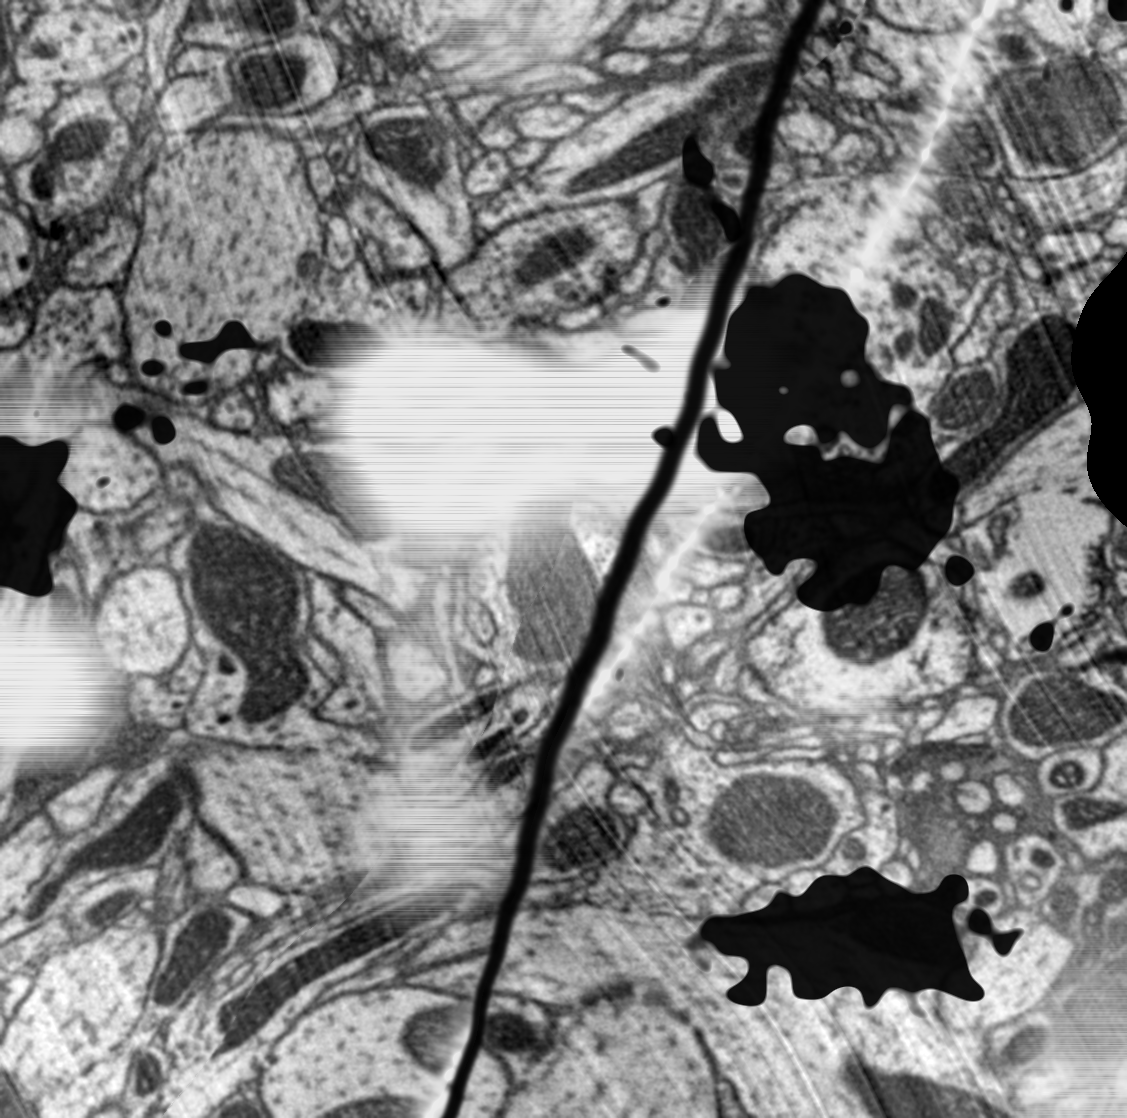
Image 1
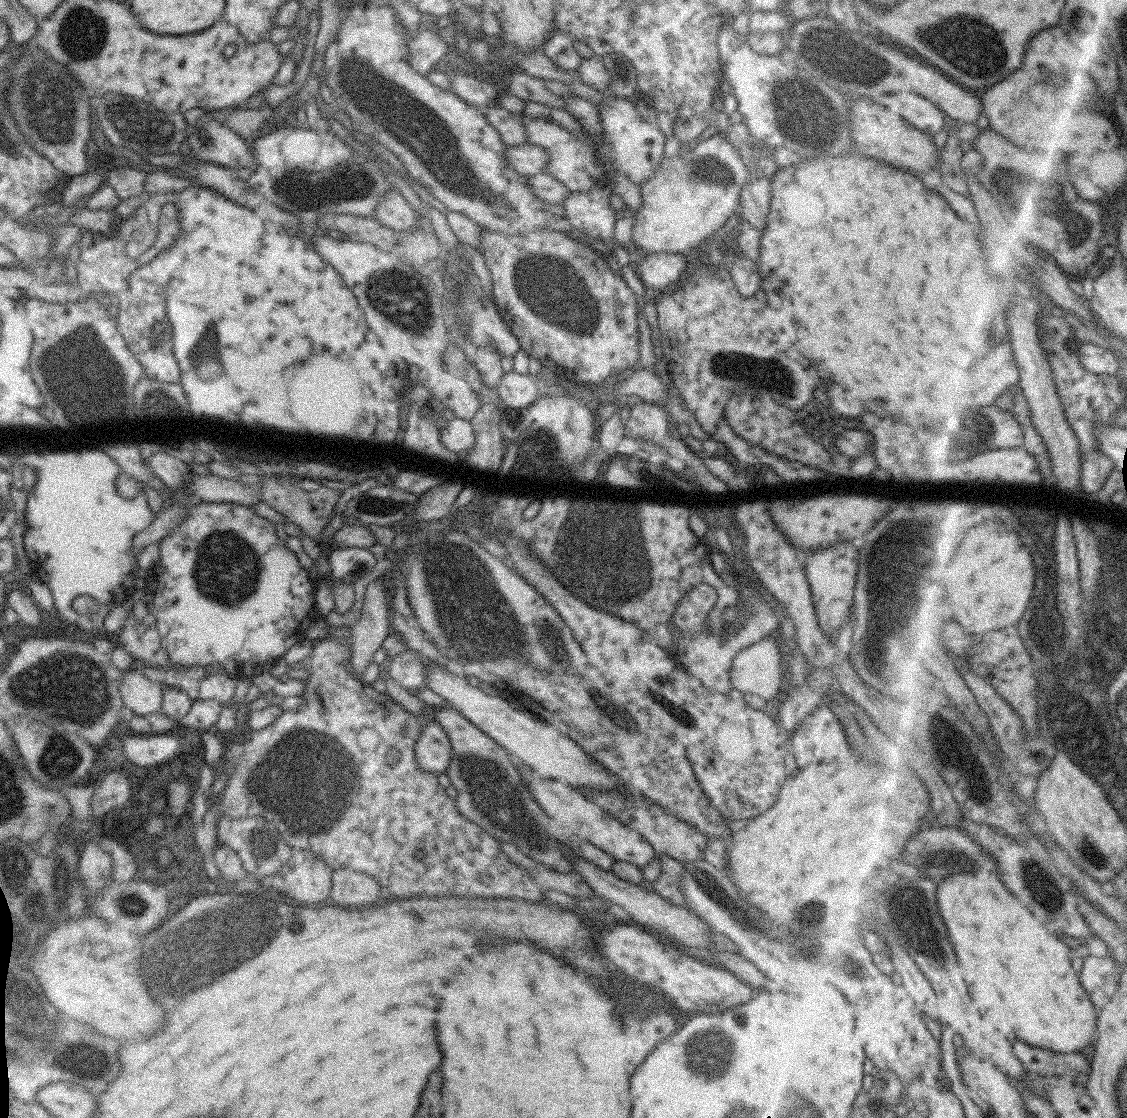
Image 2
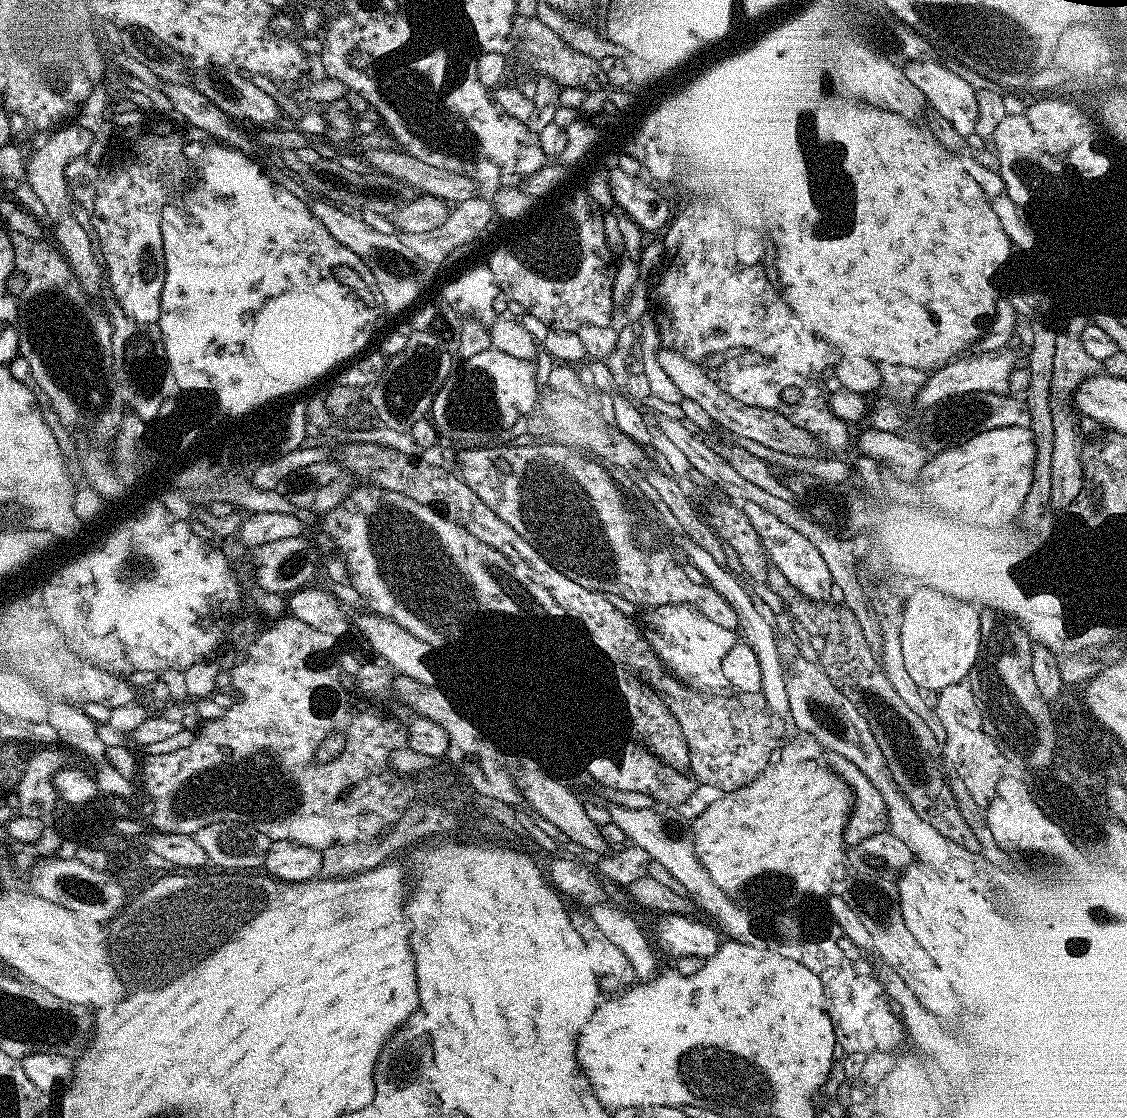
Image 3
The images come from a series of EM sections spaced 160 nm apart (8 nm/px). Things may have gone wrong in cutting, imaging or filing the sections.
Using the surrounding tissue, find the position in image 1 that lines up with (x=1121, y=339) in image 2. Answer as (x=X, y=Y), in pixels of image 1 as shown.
(x=14, y=308)

